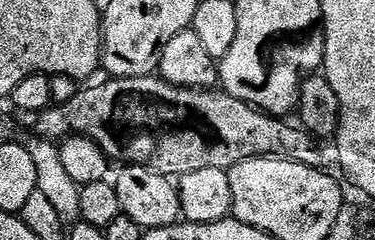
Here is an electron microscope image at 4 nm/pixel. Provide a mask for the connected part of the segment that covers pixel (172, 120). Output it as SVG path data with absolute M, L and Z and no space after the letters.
M160 76L110 78L103 86L79 89L78 95L68 104L51 104L39 114L22 114L20 120L34 133L35 139L57 143L73 133L83 134L88 140L100 144L106 157L115 163L146 166L157 174L167 176L181 176L197 172L199 168L220 168L229 172L236 164L253 158L279 158L305 166L323 165L322 150L318 147L321 145L301 125L289 126L285 117L265 114L244 100L236 100L236 96L227 94L221 88L189 90L183 86L173 86Z

